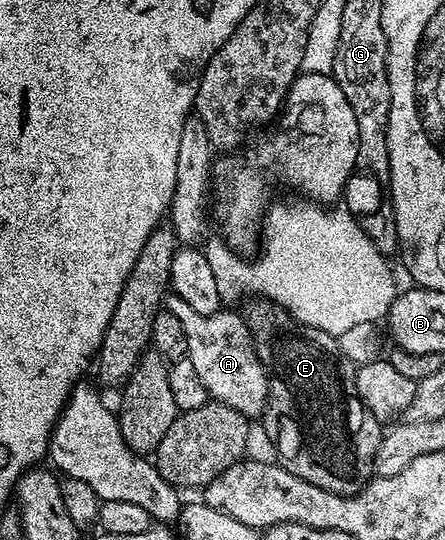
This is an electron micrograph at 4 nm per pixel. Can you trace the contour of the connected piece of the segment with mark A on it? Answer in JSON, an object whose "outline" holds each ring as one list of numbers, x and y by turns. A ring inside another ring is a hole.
{"outline":[[174,294,167,296,166,309,174,313,174,317,182,321,182,329,186,329,186,358,194,365,209,396,215,402,230,405,230,409,238,409,238,413,243,415,263,416,264,405,268,402,269,372,256,354,252,331,244,322,243,314,236,312,235,315,232,309,221,309,213,315,203,315,190,309,190,305,182,301,182,297]]}

